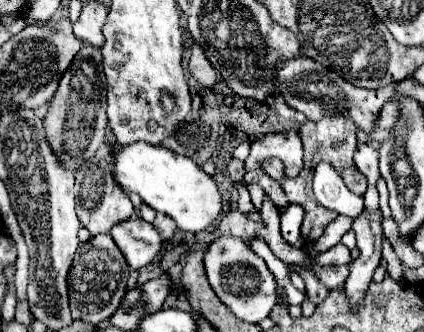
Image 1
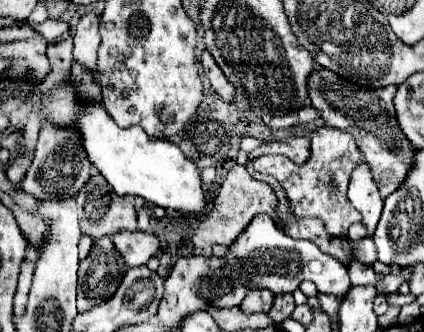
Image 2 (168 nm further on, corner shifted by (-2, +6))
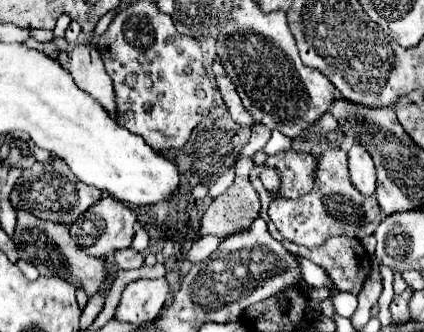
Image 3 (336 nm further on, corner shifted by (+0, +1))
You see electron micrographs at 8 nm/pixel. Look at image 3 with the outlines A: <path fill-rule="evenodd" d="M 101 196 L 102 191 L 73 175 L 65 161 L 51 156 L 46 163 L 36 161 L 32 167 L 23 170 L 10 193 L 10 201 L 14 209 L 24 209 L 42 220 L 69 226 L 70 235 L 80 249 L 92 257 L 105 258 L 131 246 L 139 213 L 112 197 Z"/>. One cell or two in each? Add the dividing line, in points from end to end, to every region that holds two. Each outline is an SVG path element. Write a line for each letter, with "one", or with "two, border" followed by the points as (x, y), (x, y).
A: two, border (101, 198), (98, 198), (68, 225)

